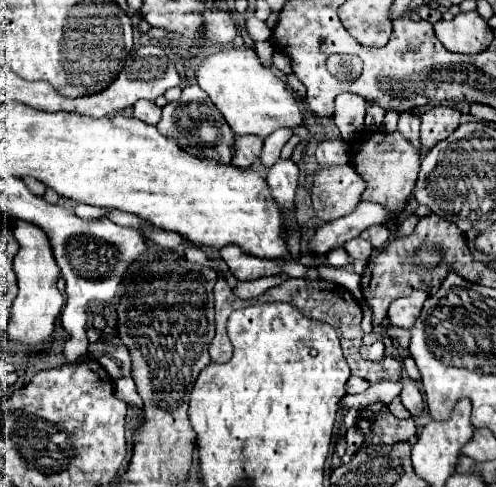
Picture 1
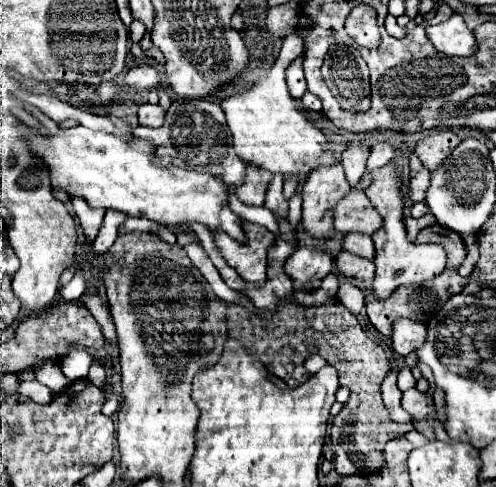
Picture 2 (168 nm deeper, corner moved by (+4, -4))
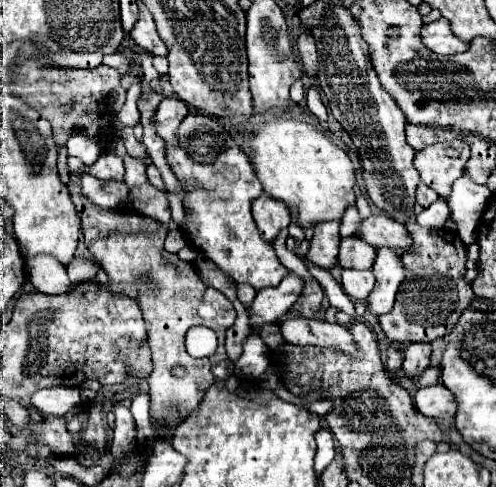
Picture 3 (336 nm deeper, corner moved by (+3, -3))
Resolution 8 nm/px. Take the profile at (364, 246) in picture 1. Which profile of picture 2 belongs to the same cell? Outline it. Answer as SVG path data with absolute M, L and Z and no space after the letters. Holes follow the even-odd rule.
M341 251L335 259L335 265L337 265L337 271L345 277L355 277L355 279L361 279L361 281L369 281L375 275L375 263L371 259L353 255L349 251Z

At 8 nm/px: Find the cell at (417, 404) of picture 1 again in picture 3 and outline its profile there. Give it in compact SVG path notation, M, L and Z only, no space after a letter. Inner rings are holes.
M444 384L420 388L416 392L414 404L424 416L438 418L438 420L454 418L456 410L458 410L458 402L456 402L454 394Z

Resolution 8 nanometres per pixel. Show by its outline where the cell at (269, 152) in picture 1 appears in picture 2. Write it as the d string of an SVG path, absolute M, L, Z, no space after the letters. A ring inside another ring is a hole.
M273 173L273 179L265 191L265 207L269 211L281 211L281 207L285 207L285 211L289 209L287 207L287 199L283 197L283 177L281 173Z

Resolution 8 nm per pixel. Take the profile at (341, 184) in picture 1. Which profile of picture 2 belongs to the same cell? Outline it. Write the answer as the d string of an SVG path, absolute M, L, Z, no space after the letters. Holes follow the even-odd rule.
M351 187L349 193L335 205L333 221L335 229L343 235L353 231L371 235L377 227L381 227L381 217L377 217L367 195L355 187Z

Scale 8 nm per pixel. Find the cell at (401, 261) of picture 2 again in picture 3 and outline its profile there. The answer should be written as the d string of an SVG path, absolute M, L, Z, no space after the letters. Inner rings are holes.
M378 250L372 272L376 276L376 288L368 298L368 308L374 316L382 316L392 312L396 292L406 276L406 270L394 250Z

